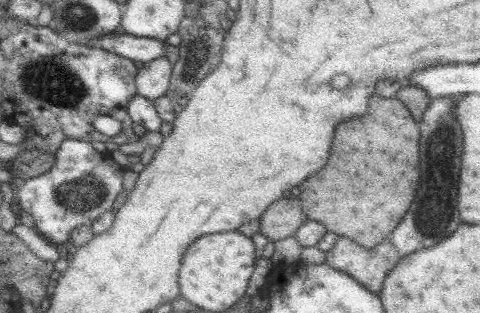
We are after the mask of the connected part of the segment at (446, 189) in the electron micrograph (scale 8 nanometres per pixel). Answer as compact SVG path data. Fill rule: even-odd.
M454 97L434 100L424 110L420 121L420 179L416 197L400 219L398 227L391 233L392 247L400 258L412 255L420 247L430 247L444 237L448 237L458 227L456 211L456 179L460 171L460 151L462 151L462 133L453 117Z

